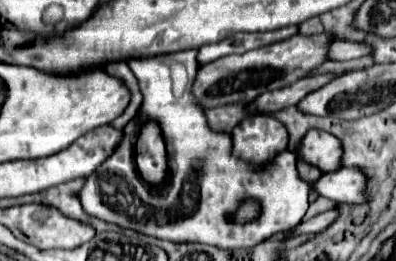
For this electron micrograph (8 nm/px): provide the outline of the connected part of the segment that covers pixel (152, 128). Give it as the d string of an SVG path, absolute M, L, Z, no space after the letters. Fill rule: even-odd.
M144 121L140 125L140 135L134 145L138 171L152 185L160 185L168 177L166 149L164 149L164 141L160 141L160 137L162 137L162 133L158 129L158 123Z

